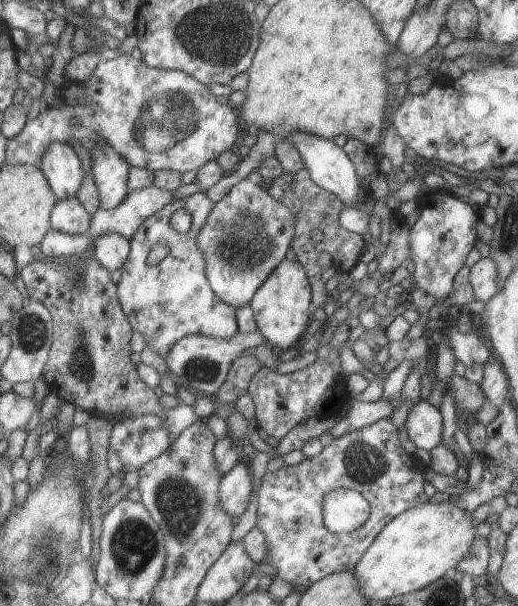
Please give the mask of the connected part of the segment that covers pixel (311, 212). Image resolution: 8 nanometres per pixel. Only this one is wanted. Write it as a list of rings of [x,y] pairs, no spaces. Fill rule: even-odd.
[[[304,167],[298,173],[283,171],[271,182],[262,181],[258,185],[266,189],[271,198],[284,204],[293,213],[295,224],[289,247],[292,247],[297,260],[302,265],[306,265],[308,261],[314,263],[318,259],[318,255],[324,251],[332,255],[332,265],[340,272],[349,273],[357,265],[362,248],[366,243],[364,236],[349,232],[340,226],[339,217],[342,209],[346,207],[345,203],[331,191],[326,191],[323,187],[316,185],[308,169]],[[314,237],[318,243],[312,243]]]

